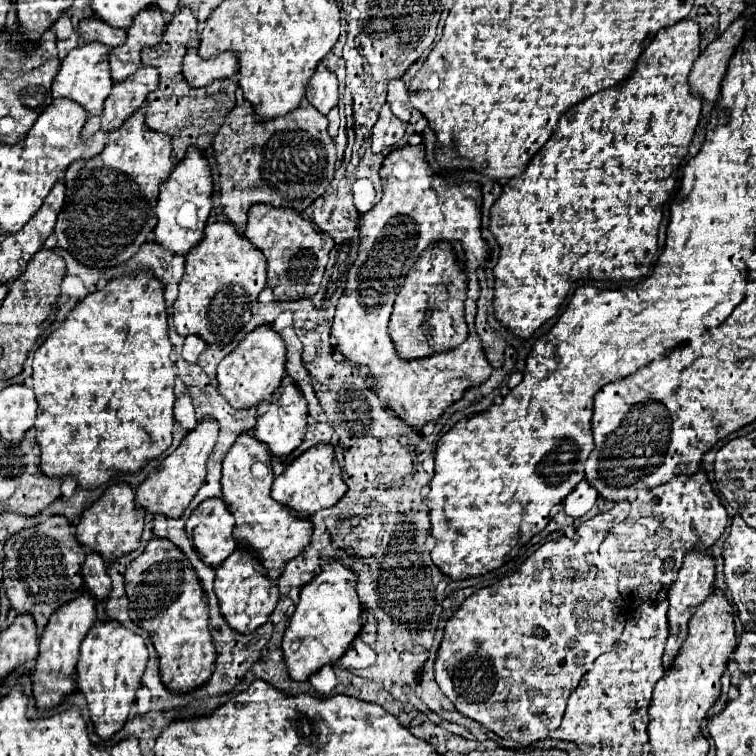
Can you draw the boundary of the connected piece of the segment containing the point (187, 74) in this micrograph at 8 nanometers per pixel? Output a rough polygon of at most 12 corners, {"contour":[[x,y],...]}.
{"contour":[[188,48],[182,72],[194,88],[216,78],[236,80],[232,50],[204,60]]}

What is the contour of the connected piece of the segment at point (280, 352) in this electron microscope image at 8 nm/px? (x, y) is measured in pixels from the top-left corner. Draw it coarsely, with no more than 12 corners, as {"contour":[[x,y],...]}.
{"contour":[[262,324],[218,364],[234,408],[270,400],[286,374],[286,344]]}

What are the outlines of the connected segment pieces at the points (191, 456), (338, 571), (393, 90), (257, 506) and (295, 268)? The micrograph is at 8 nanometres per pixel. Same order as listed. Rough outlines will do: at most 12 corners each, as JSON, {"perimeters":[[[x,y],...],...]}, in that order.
{"perimeters":[[[204,418],[136,488],[152,514],[182,516],[206,478],[218,422]],[[340,560],[300,588],[282,650],[292,680],[334,664],[362,624]],[[402,80],[388,82],[392,114],[410,120],[408,90]],[[242,432],[222,462],[234,540],[268,570],[310,544],[310,518],[270,496],[268,446]],[[256,204],[244,234],[276,300],[318,292],[334,240],[292,208]]]}

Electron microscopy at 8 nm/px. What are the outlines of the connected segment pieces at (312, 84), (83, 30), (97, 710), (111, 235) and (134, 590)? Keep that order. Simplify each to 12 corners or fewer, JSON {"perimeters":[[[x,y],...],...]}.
{"perimeters":[[[316,66],[306,100],[320,114],[338,102],[336,74]],[[98,16],[80,20],[86,42],[114,48],[126,40],[126,30],[104,24]],[[116,620],[82,640],[78,688],[100,738],[124,726],[144,638]],[[138,108],[66,170],[58,246],[126,262],[156,228],[174,168]],[[168,538],[126,566],[130,618],[174,692],[214,672],[208,598]]]}

